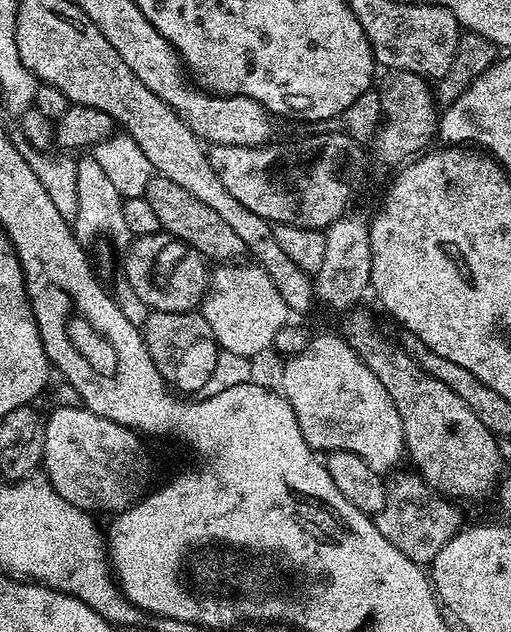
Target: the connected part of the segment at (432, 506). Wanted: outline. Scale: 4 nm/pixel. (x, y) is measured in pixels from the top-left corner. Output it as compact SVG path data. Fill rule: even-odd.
M407 469L403 475L397 475L393 476L394 480L389 480L384 509L376 517L378 528L396 549L400 549L400 553L404 553L404 557L419 565L430 565L444 545L464 527L458 512L459 504L439 495L413 470Z

